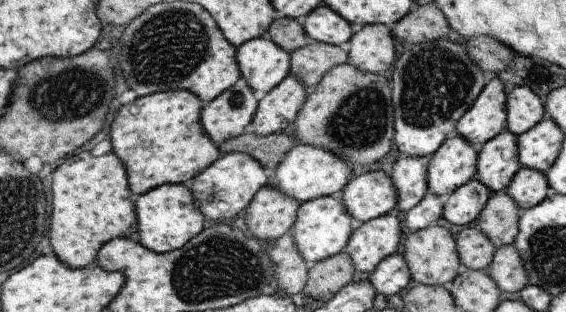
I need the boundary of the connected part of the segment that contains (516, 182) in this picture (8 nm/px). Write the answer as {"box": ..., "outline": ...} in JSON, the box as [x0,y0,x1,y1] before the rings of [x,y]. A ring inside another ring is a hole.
{"box":[504,166,550,212],"outline":[[[520,166],[504,191],[509,195],[509,198],[513,199],[513,202],[519,205],[519,211],[522,212],[540,203],[550,192],[550,187],[547,184],[546,176],[542,172]]]}

